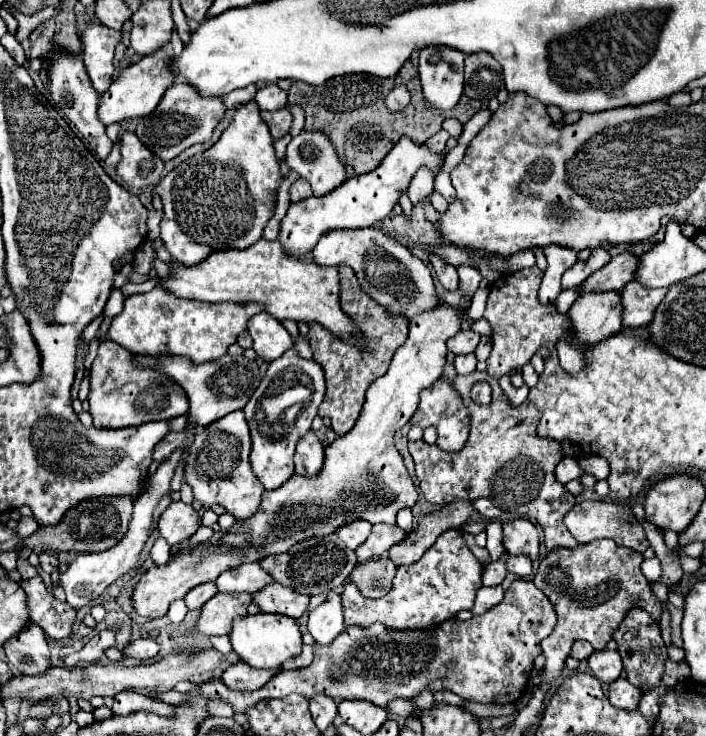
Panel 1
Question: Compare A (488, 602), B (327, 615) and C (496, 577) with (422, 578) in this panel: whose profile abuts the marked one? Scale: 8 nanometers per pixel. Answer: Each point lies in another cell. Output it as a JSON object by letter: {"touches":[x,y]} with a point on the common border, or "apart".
{"A":{"touches":[474,600]},"B":{"touches":[342,612]},"C":{"touches":[481,576]}}

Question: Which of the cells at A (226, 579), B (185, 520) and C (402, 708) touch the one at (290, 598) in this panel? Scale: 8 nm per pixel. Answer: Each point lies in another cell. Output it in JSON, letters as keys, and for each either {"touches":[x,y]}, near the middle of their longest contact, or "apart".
{"A":{"touches":[263,587]},"B":"apart","C":"apart"}

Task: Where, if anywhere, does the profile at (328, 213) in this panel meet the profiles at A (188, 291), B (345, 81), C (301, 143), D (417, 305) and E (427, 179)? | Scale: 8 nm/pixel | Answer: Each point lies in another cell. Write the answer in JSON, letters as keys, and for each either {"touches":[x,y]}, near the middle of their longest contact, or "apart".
{"A":{"touches":[289,253]},"B":{"touches":[387,154]},"C":{"touches":[330,190]},"D":{"touches":[339,229]},"E":{"touches":[416,172]}}

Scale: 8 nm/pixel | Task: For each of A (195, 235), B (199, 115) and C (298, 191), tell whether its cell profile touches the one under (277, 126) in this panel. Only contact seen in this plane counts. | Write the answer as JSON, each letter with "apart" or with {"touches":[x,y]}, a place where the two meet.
{"A":{"touches":[266,125]},"B":"apart","C":"apart"}

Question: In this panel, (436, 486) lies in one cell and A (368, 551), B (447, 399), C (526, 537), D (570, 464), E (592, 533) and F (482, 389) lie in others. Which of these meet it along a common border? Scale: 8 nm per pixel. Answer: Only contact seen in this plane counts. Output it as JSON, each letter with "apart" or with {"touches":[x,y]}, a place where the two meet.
{"A":"apart","B":{"touches":[470,422]},"C":{"touches":[524,517]},"D":{"touches":[555,475]},"E":{"touches":[565,525]},"F":{"touches":[491,393]}}

